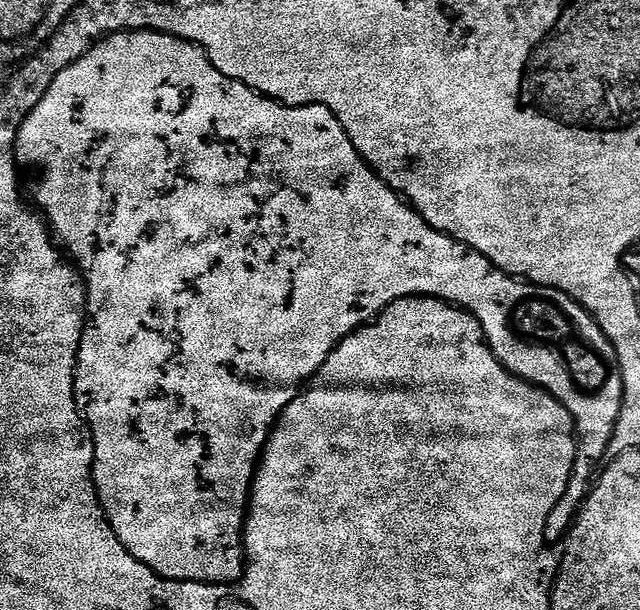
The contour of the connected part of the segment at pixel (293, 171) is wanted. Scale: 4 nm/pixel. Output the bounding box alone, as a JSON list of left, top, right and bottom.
[16,29,624,583]

